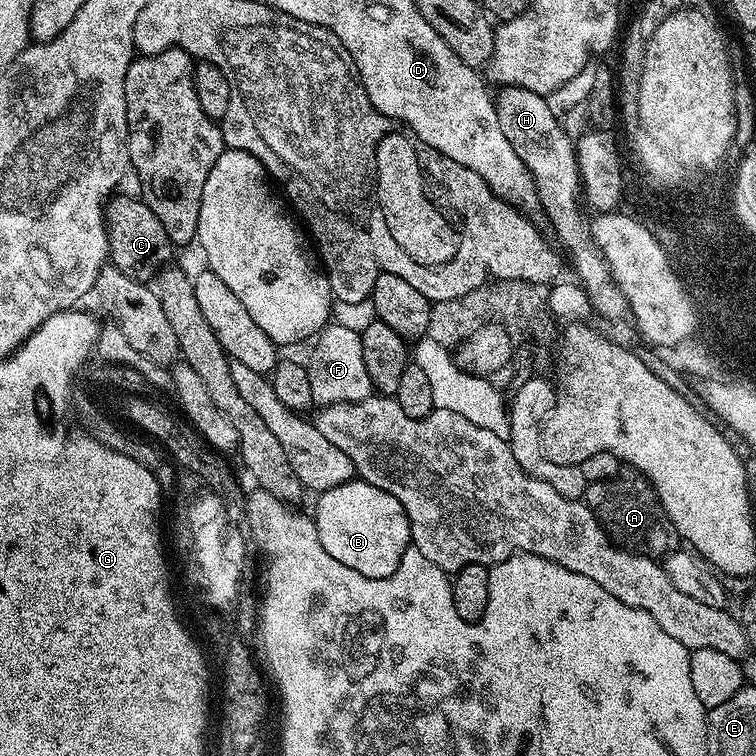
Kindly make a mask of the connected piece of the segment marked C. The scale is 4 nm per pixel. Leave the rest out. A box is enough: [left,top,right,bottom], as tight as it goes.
[104,194,174,281]

